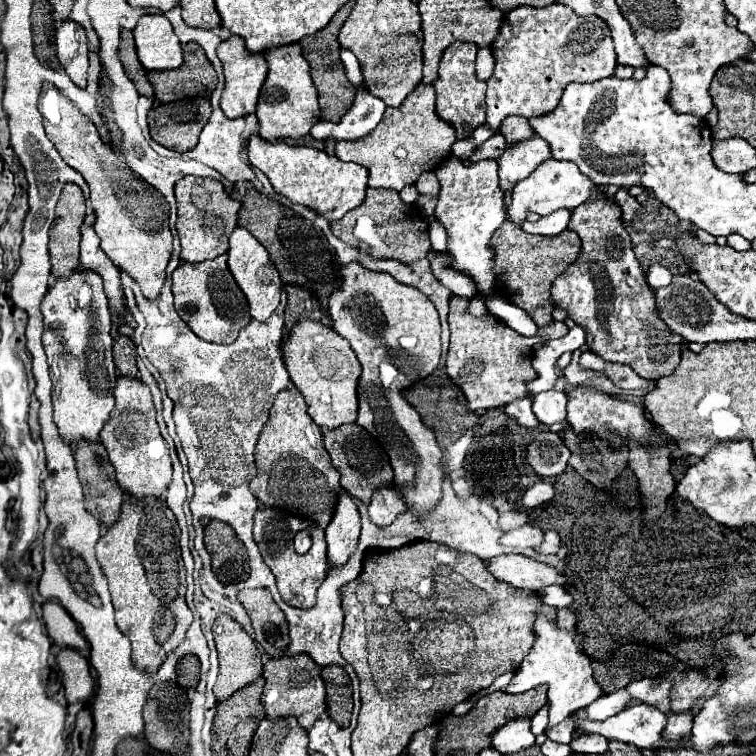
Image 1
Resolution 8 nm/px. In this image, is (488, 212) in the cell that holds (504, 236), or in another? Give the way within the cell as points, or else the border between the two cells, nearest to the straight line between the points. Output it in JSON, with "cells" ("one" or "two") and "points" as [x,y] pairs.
{"cells":"two","points":[[495,292],[497,289],[496,273],[494,270],[495,248],[491,239],[494,232],[507,219]]}

